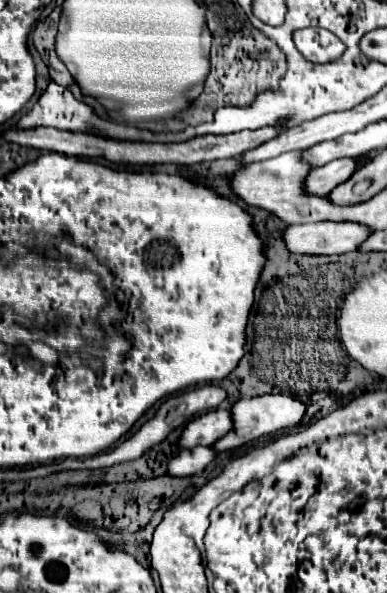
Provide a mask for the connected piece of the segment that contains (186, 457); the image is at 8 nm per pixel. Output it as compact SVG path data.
M195 447L195 449L181 449L175 459L169 461L169 473L175 477L189 477L195 473L203 473L205 467L215 461L217 451L213 447Z

